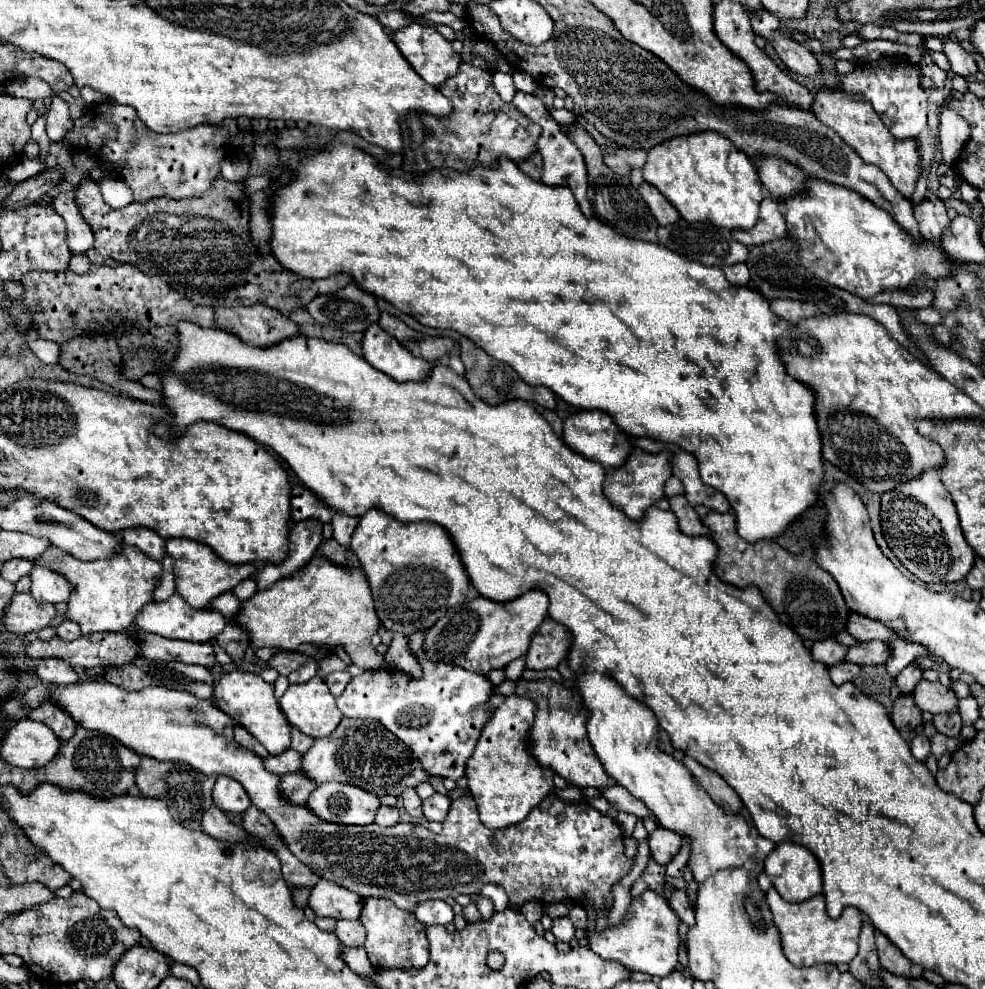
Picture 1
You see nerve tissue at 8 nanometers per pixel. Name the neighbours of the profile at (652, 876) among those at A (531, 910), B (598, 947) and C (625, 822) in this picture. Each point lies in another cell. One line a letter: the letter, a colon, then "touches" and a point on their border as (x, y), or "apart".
A: apart
B: touches (646, 890)
C: apart

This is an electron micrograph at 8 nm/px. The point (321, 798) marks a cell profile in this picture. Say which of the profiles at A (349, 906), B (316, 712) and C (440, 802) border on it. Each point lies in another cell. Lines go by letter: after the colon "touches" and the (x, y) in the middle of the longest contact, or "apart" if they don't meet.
A: apart
B: apart
C: apart

